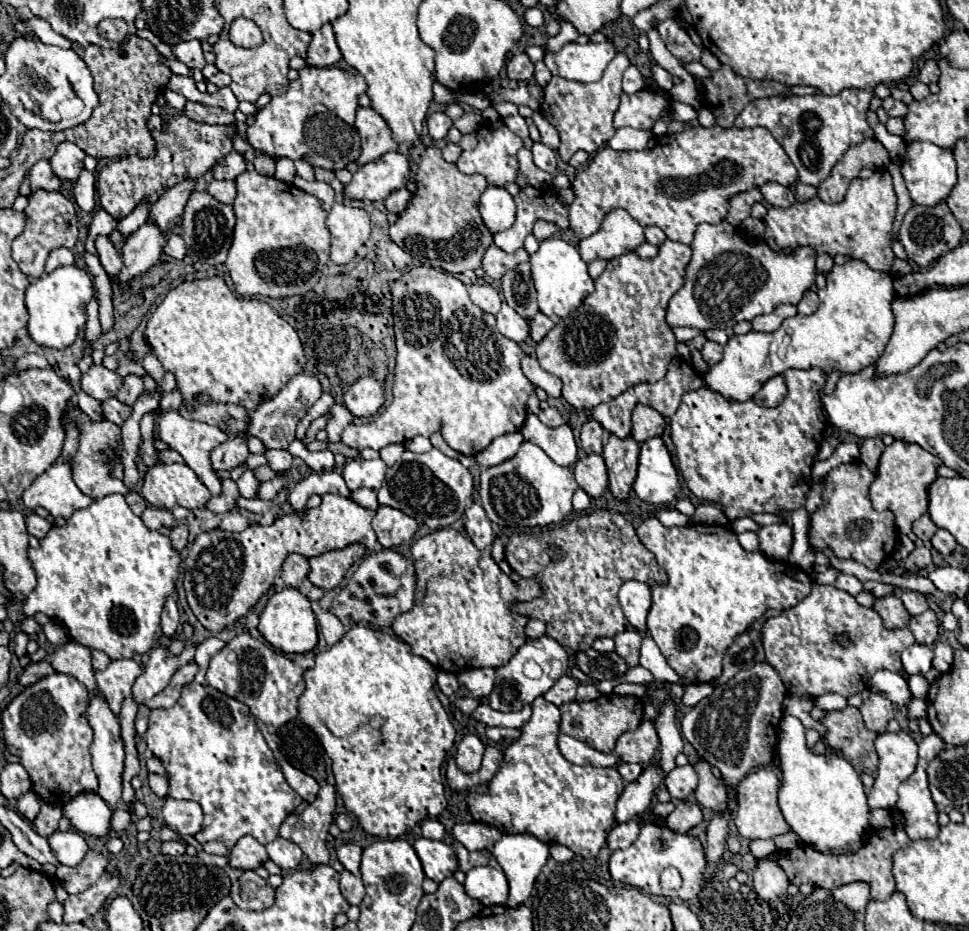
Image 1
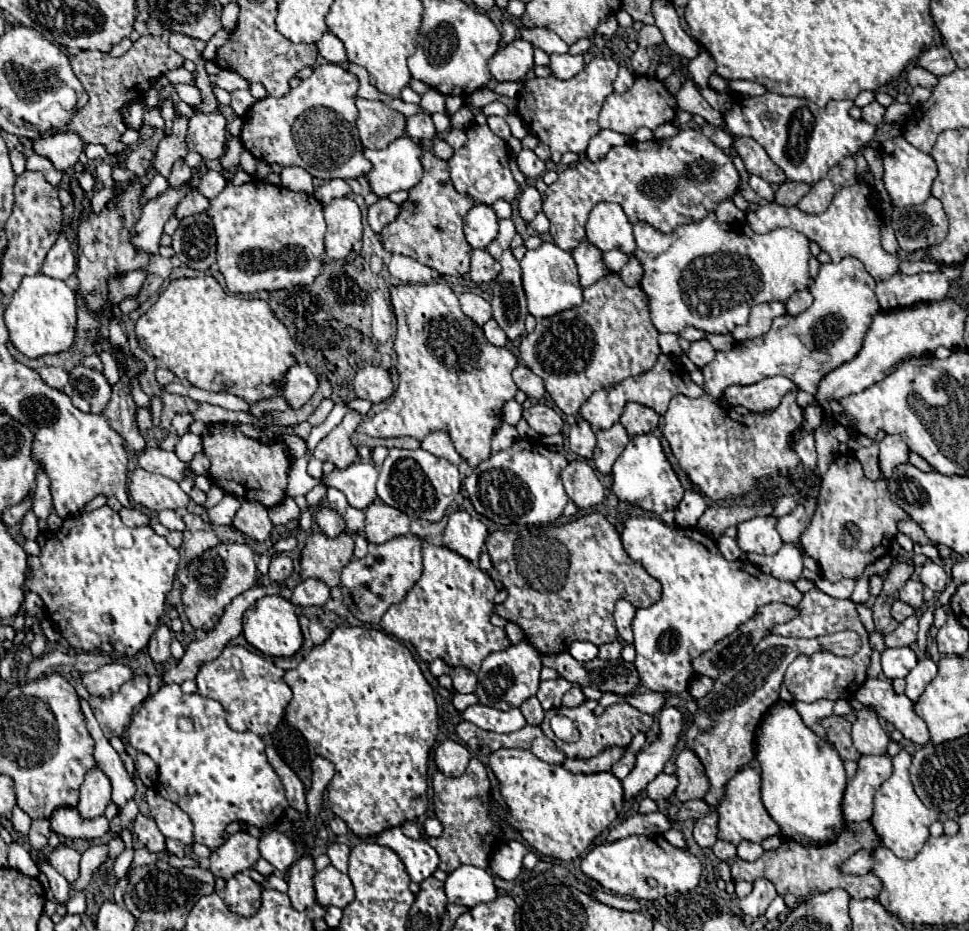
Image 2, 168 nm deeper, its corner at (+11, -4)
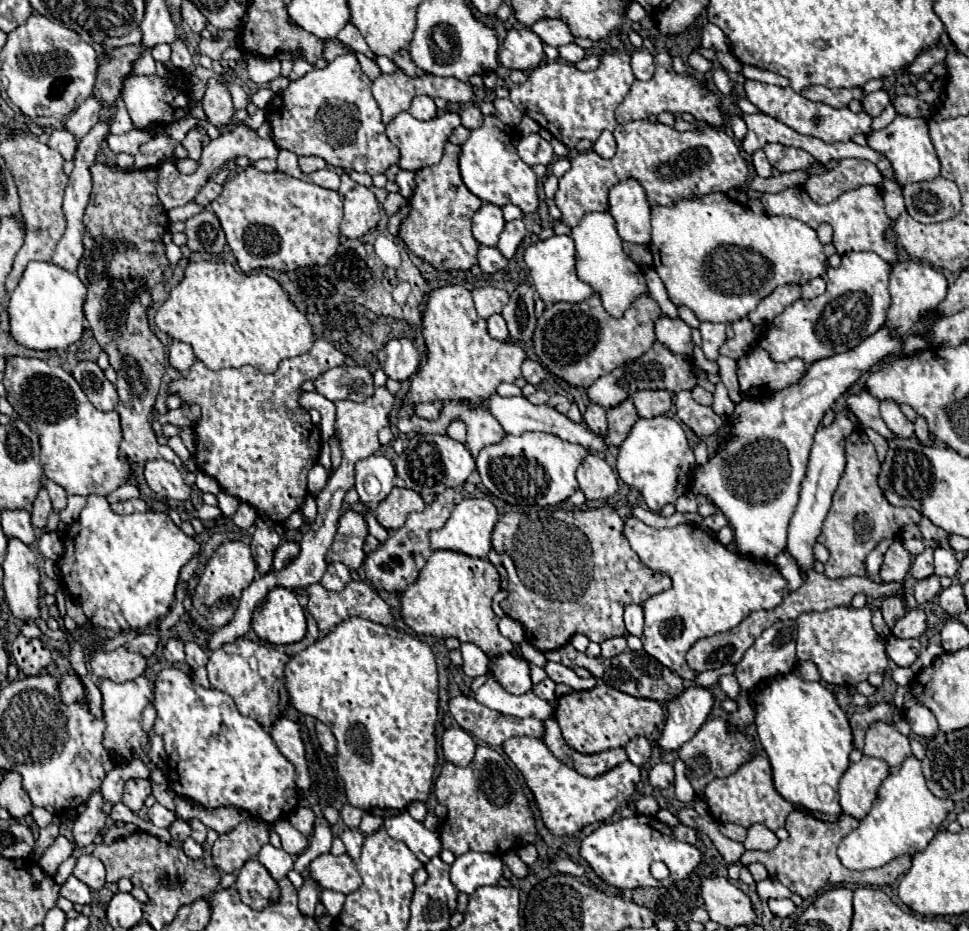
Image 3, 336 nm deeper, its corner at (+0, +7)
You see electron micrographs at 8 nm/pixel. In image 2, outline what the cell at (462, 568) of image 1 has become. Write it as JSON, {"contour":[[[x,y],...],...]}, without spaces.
{"contour":[[[423,543],[423,573],[411,587],[401,605],[391,605],[381,619],[383,631],[399,637],[415,647],[423,661],[443,659],[453,667],[469,667],[479,671],[483,659],[495,651],[507,649],[511,643],[503,629],[493,627],[489,617],[497,589],[489,575],[473,567],[461,555],[445,551],[441,545]]]}

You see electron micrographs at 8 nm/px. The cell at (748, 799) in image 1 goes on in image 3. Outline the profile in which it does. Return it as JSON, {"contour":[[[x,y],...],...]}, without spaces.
{"contour":[[[754,756],[746,764],[742,764],[734,774],[726,778],[712,780],[704,790],[706,802],[710,806],[710,814],[714,820],[720,822],[734,822],[744,828],[750,828],[752,824],[764,824],[770,830],[778,830],[784,826],[786,816],[794,810],[790,802],[786,802],[772,784],[772,770],[770,760],[766,756]]]}

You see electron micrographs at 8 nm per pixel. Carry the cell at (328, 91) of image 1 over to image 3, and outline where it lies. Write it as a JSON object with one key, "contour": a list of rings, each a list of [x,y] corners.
{"contour":[[[352,52],[338,56],[334,62],[330,62],[322,70],[312,70],[306,76],[290,82],[290,86],[284,92],[276,94],[264,108],[266,122],[272,128],[274,144],[298,156],[320,156],[326,160],[326,164],[334,168],[344,168],[346,172],[356,170],[356,172],[366,172],[370,176],[386,172],[392,164],[398,162],[400,154],[396,146],[384,134],[384,124],[380,120],[380,108],[376,100],[372,98],[370,86],[372,82],[362,72],[360,62],[356,60]]]}

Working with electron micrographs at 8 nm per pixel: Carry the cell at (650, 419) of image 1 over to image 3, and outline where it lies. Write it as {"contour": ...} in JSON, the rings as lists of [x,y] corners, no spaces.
{"contour":[[[640,390],[632,396],[632,400],[638,410],[638,416],[642,418],[662,416],[672,406],[672,394],[666,390]]]}

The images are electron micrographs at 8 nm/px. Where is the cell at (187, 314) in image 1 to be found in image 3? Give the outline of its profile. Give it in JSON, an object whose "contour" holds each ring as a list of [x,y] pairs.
{"contour":[[[228,262],[188,264],[182,282],[172,288],[168,300],[158,308],[154,322],[172,340],[190,344],[196,358],[212,370],[238,368],[238,366],[250,364],[264,374],[272,374],[276,372],[278,364],[284,358],[292,358],[292,356],[300,356],[308,352],[316,340],[306,316],[296,310],[288,294],[282,290],[282,286],[274,278],[266,276],[264,272],[252,272],[252,274],[238,272]]]}

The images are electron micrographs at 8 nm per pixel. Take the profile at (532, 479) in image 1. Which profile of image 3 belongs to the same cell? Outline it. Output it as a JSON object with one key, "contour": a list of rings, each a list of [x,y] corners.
{"contour":[[[524,432],[484,448],[476,466],[486,490],[512,506],[558,506],[578,490],[574,472],[584,456],[588,450],[580,444],[564,442],[546,432]]]}

